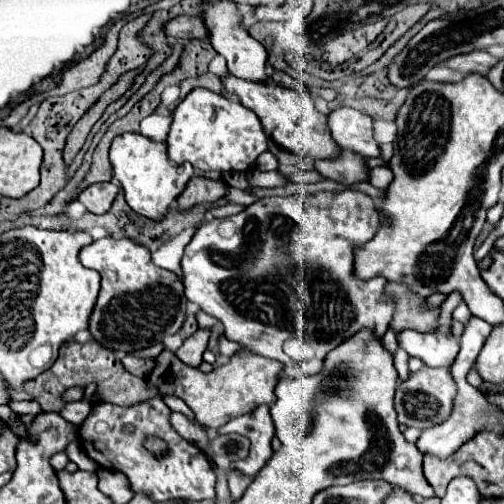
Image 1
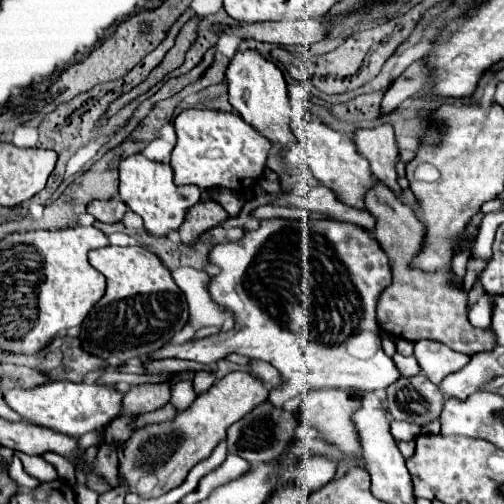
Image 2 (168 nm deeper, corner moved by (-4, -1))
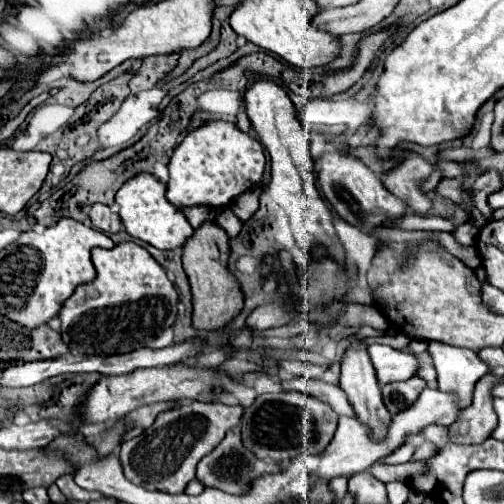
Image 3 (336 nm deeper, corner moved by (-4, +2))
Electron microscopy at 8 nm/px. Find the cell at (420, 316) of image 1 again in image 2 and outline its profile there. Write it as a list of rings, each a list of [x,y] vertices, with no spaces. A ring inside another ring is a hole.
[[[382,182],[368,190],[364,198],[366,210],[378,218],[374,236],[380,248],[388,254],[392,266],[392,284],[382,290],[376,302],[376,320],[382,332],[410,342],[436,340],[456,352],[468,356],[490,352],[496,346],[496,334],[492,328],[476,328],[468,320],[468,296],[462,280],[456,280],[452,268],[440,268],[436,272],[424,272],[412,266],[416,254],[424,248],[426,226],[416,218],[414,210],[402,204]]]

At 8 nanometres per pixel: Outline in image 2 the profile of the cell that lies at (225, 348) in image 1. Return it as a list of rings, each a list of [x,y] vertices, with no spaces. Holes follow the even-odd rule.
[[[252,360],[250,368],[252,368],[252,370],[254,370],[266,384],[270,384],[272,388],[276,388],[278,384],[282,384],[282,376],[280,376],[280,372],[278,372],[274,366],[268,366],[268,362]]]

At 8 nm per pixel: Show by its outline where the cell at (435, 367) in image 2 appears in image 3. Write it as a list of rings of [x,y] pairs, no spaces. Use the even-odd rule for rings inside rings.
[[[438,341],[428,343],[428,355],[438,373],[438,389],[458,393],[458,405],[460,409],[466,409],[472,403],[476,381],[488,373],[488,367],[474,351],[454,349],[452,345]]]

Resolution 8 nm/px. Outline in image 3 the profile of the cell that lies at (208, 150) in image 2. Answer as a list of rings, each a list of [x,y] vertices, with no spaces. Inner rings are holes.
[[[206,121],[198,129],[190,131],[174,149],[168,163],[170,179],[166,197],[178,207],[222,207],[244,191],[254,189],[262,181],[264,165],[264,145],[256,137],[244,133],[230,121]]]

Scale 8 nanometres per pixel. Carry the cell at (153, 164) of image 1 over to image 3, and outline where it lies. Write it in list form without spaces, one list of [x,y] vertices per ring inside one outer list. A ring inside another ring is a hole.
[[[142,171],[140,175],[134,175],[134,179],[128,179],[128,183],[124,183],[124,187],[120,187],[116,193],[116,203],[120,207],[120,217],[126,231],[136,239],[154,245],[156,249],[182,247],[184,241],[194,233],[182,209],[168,203],[166,185],[152,173]]]

